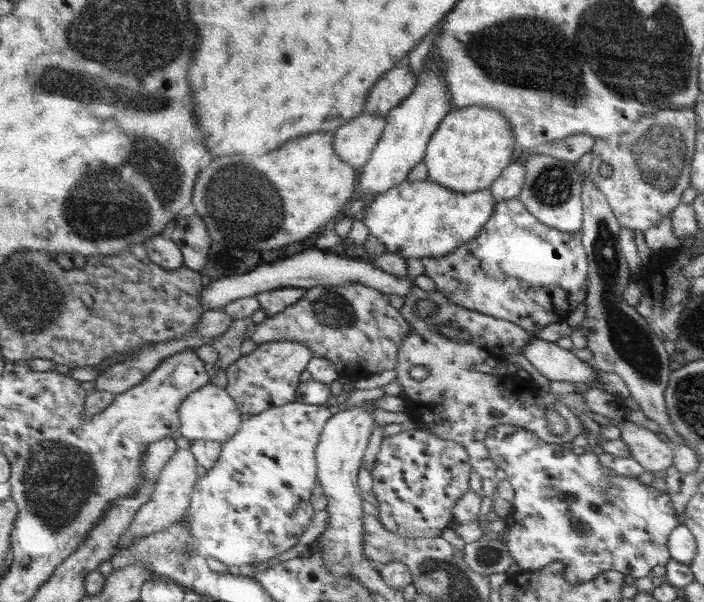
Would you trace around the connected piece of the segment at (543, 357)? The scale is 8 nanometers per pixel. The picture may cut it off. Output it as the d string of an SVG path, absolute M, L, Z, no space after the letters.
M533 336L523 347L523 355L549 381L593 384L599 380L597 367L577 358L570 350L560 348L554 342Z

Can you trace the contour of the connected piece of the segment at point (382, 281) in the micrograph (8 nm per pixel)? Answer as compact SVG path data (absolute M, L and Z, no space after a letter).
M305 248L299 254L294 254L273 264L263 264L247 273L232 274L221 280L211 281L202 291L201 304L203 304L204 310L217 310L228 306L235 299L254 297L261 292L279 287L294 286L310 289L315 286L331 287L347 283L363 283L375 287L385 294L396 294L402 298L407 296L411 292L411 287L415 285L413 280L405 278L405 276L393 276L392 273L385 272L372 262L352 260L345 255L330 253L328 250Z

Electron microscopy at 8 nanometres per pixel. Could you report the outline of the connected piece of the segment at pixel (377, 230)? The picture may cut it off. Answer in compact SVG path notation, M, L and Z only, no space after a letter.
M430 178L423 181L407 180L368 201L360 216L369 226L370 236L375 236L379 242L383 242L388 252L402 256L404 259L443 258L451 255L458 246L473 240L479 234L479 230L492 218L496 203L493 192L489 189L479 192L455 192L444 185L436 184Z

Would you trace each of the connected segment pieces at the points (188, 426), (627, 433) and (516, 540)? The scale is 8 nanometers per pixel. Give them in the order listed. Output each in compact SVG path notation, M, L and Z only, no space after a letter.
M207 384L189 394L180 408L181 426L180 432L186 439L215 440L225 443L241 430L243 426L243 413L237 406L236 400L226 391L226 387L219 387L215 384Z
M626 420L621 422L618 430L620 434L617 437L627 446L630 457L639 463L647 472L660 475L665 468L672 464L672 448L668 443L661 441L652 431Z
M509 424L493 427L485 437L485 444L488 446L489 458L495 460L495 464L506 473L506 478L511 481L516 492L515 500L511 503L515 524L509 526L509 532L504 536L503 541L509 546L516 564L521 567L522 571L540 572L541 568L545 568L549 564L561 562L564 565L565 580L569 584L581 584L587 583L589 580L596 578L597 575L609 570L621 572L624 576L630 575L633 579L647 577L651 573L651 568L664 567L670 560L667 553L667 536L678 524L669 495L665 491L659 491L650 485L641 484L636 477L617 476L617 474L609 472L604 465L600 464L599 457L595 456L589 449L583 451L569 450L558 444L549 444L541 440L541 437L533 431L517 425Z

